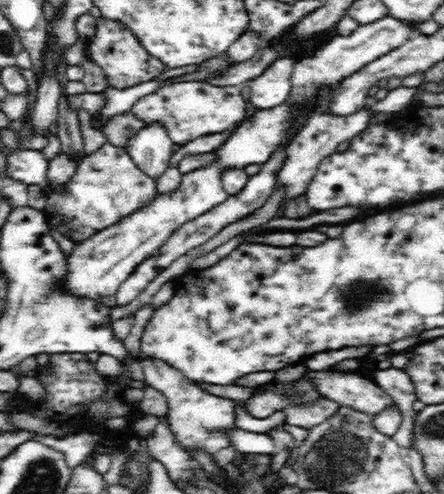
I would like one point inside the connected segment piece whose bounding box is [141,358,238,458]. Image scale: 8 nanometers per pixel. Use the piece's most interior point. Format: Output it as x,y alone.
198,419

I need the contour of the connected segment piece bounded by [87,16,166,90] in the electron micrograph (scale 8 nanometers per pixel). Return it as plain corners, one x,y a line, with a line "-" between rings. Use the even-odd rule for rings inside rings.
102,16
96,19
95,34
87,42
87,46
91,61
102,68
109,86
118,90
154,80
166,69
160,59
153,58
148,51
144,50
140,41
128,30
128,27

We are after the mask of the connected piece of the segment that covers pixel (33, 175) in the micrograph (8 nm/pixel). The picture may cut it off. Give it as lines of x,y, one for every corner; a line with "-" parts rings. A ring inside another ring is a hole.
16,150
7,156
6,177
13,182
42,185
47,181
49,160
42,151

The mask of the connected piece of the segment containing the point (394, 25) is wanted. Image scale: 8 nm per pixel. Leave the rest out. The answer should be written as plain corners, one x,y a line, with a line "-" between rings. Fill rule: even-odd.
388,15
370,24
360,25
350,36
333,34
332,38
307,55
295,58
291,74
291,89
287,96
292,105
312,105
317,100
316,92
325,85
339,84
351,74
373,60
398,48
411,36
412,27
408,23

